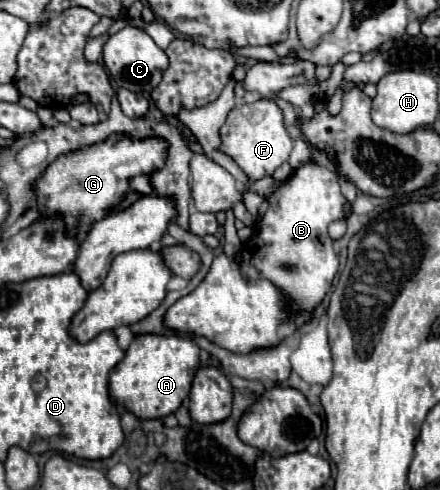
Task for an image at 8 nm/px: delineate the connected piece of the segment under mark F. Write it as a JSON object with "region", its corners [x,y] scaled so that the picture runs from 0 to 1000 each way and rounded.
{"region":[[[589,202],[580,210],[557,210],[525,222],[502,263],[502,288],[502,304],[534,324],[534,333],[561,353],[561,361],[570,361],[570,369],[620,357],[620,349],[652,329],[666,304],[666,284],[643,251],[643,227],[620,202]]]}

